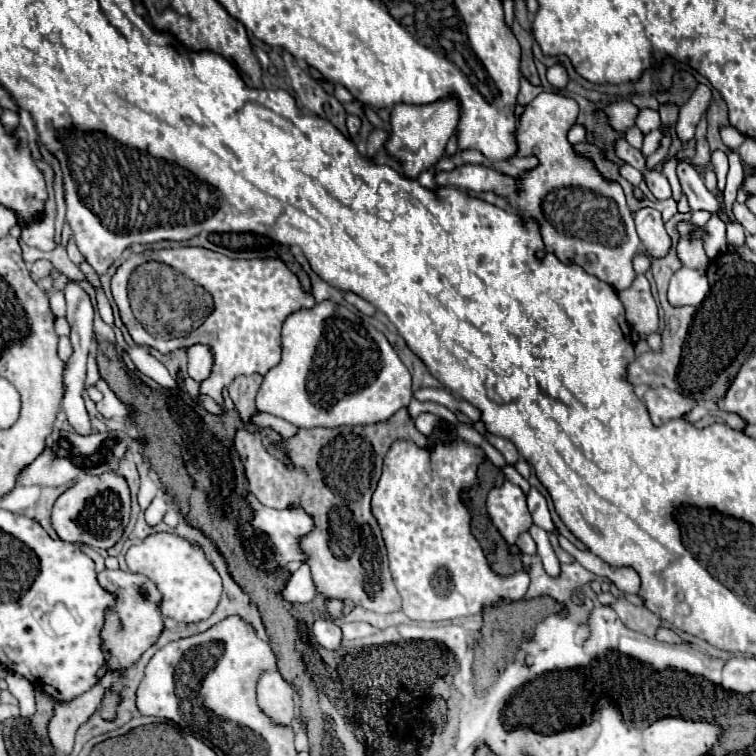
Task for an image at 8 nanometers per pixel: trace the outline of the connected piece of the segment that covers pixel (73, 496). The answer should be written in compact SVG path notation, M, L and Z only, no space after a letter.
M105 473L101 477L85 475L57 499L51 521L63 541L109 549L119 541L129 521L129 487L117 473Z

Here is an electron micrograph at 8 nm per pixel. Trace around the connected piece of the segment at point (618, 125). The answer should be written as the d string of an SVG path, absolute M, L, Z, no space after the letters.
M617 99L613 105L605 109L605 117L617 131L627 131L631 125L635 125L637 107L629 99Z

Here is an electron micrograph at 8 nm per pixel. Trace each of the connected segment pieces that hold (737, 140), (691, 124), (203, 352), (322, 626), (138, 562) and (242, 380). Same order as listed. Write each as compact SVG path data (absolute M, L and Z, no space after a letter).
M731 125L721 127L721 129L719 129L719 133L721 133L723 143L725 143L729 149L737 149L737 147L745 141L745 135L743 135L743 133L739 133L739 131L737 131L735 127L731 127Z
M699 83L685 107L681 107L677 119L677 135L681 141L689 141L695 135L695 127L711 103L711 91L707 83Z
M191 345L187 347L187 373L193 381L203 383L213 369L213 353L209 345Z
M317 619L315 621L313 637L325 649L339 649L341 641L343 641L341 627L335 621L329 621L329 619Z
M157 531L147 535L141 543L131 545L125 557L131 573L141 573L149 577L161 591L161 615L183 623L197 623L201 619L207 619L215 611L223 583L199 543L193 543L177 533Z
M259 373L247 375L247 377L237 377L231 385L229 385L229 395L241 415L243 421L249 423L249 417L255 411L255 395L259 391L263 377Z

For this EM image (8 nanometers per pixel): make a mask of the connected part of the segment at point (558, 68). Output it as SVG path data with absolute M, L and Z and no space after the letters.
M555 63L553 67L547 69L547 81L557 89L563 89L567 85L569 77L567 77L567 71L565 71L563 63Z

